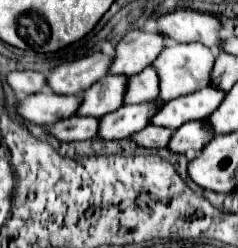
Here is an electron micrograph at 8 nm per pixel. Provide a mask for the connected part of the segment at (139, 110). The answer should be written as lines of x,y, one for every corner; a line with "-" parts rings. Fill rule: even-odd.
160,102
136,104
136,106
122,106
116,112
110,112
98,120
98,138
102,140
124,140
130,138
134,132
148,126
152,112

